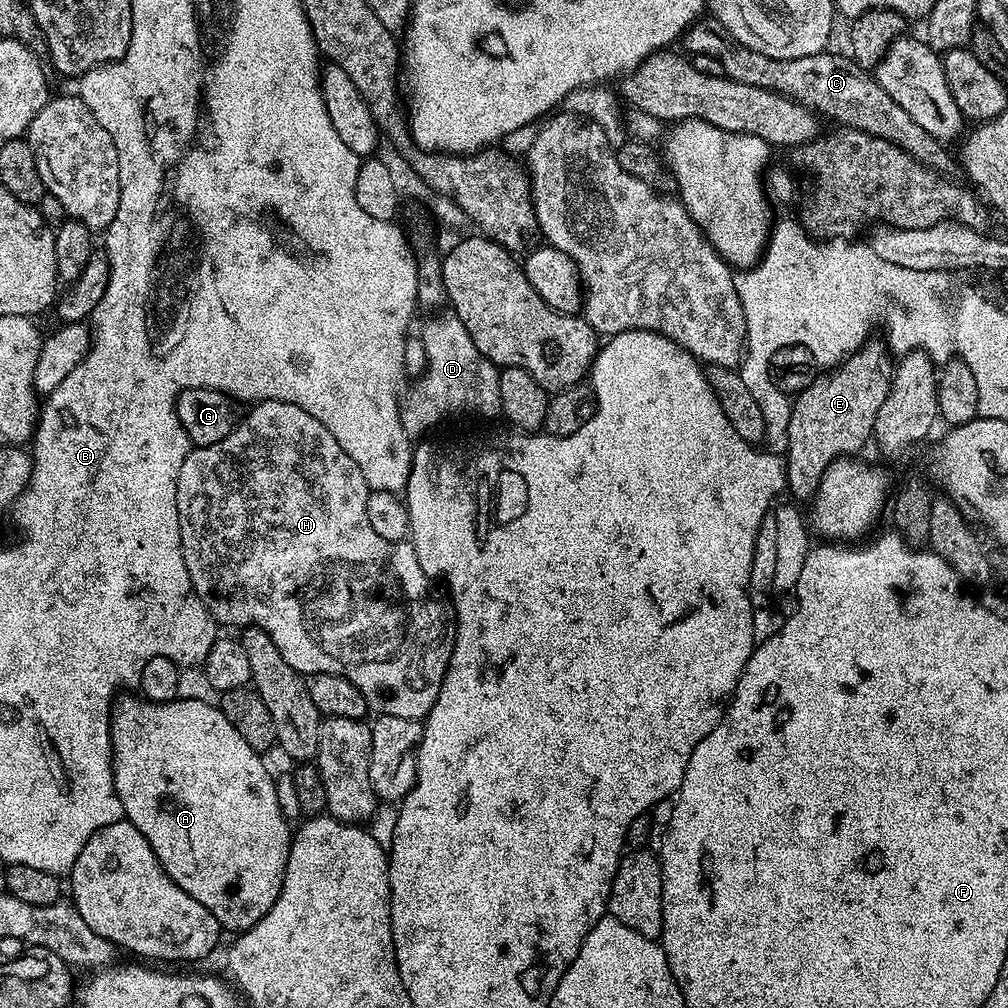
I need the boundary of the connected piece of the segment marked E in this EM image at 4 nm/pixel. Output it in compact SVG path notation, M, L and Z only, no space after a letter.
M869 339L857 352L852 352L843 364L831 369L827 374L817 375L815 382L806 386L795 397L792 413L788 416L788 466L787 491L797 496L797 501L811 501L816 495L818 486L833 462L841 458L852 458L864 448L864 443L873 439L874 422L878 418L878 410L882 410L882 402L886 402L886 394L890 394L894 356L887 343Z

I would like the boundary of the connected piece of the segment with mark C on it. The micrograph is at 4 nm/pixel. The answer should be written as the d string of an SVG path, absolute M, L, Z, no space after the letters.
M711 18L696 21L684 33L680 44L681 47L684 46L683 51L687 55L716 58L722 65L723 75L732 81L780 93L826 118L828 116L838 122L837 125L858 129L859 132L890 141L920 164L933 168L937 174L952 174L952 171L957 171L958 164L953 153L951 156L941 141L926 134L926 130L922 130L922 126L918 126L918 122L914 122L914 118L898 102L894 102L869 73L847 55L844 57L830 54L831 51L825 50L803 58L770 58L769 55L743 46L721 23Z

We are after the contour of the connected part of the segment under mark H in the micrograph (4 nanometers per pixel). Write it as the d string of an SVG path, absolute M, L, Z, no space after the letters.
M261 400L253 403L249 408L252 409L245 416L243 413L242 419L237 423L236 428L230 430L230 434L226 434L226 438L222 438L222 442L214 442L210 446L202 446L201 448L193 447L186 459L182 462L182 470L178 470L176 501L178 502L180 541L182 542L182 554L186 562L186 570L190 574L190 582L192 583L193 590L196 591L196 596L208 607L208 612L212 616L212 619L216 621L217 625L233 624L236 630L243 630L255 625L255 627L266 630L266 634L270 634L270 638L274 638L274 646L278 646L282 658L286 658L286 662L290 662L290 666L294 666L296 672L301 674L311 674L314 672L338 674L342 678L354 682L354 686L358 686L358 690L362 690L362 698L366 698L368 707L373 713L381 716L423 721L438 698L440 687L444 681L444 675L448 669L448 663L452 657L452 643L456 641L456 622L451 607L445 601L443 604L438 597L432 596L431 590L428 589L430 577L424 573L422 566L418 566L418 554L412 548L411 543L401 542L399 544L392 544L386 538L378 538L378 534L374 534L374 526L370 526L370 518L366 518L366 502L368 501L370 485L366 482L366 478L362 478L362 470L358 470L358 462L354 462L354 458L350 458L350 454L346 454L346 450L342 450L342 446L338 446L338 438L334 438L334 434L330 434L330 430L326 430L326 426L322 426L322 422L318 422L318 418L306 414L306 410L302 410L290 402L278 402L277 400Z

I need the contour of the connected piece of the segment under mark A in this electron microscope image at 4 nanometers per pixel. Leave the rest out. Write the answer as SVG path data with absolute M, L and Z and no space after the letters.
M132 694L121 695L110 709L112 714L112 773L116 796L122 802L124 815L134 827L142 830L146 842L150 842L150 850L154 850L166 874L179 888L186 890L190 898L202 902L202 906L206 906L208 913L220 923L221 929L228 931L229 928L232 934L245 932L247 928L254 927L268 913L270 906L274 906L282 890L284 871L292 845L293 829L290 827L290 821L284 817L278 806L276 780L268 773L268 768L264 765L265 757L254 751L250 742L246 742L246 738L242 738L242 734L238 734L238 730L230 726L230 718L226 718L224 711L215 703L207 704L204 700L184 700L184 698L160 703L141 698L136 694L135 696L128 695Z

